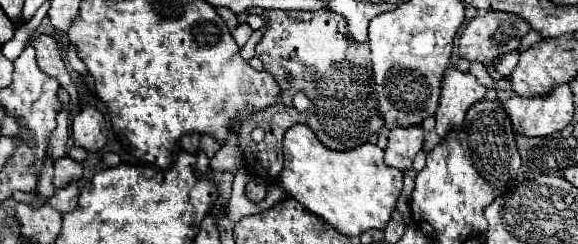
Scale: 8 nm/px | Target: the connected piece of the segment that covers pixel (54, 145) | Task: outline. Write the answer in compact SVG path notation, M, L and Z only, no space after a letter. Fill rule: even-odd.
M64 104L62 111L57 115L57 127L49 137L49 147L47 153L51 159L59 159L67 155L67 147L69 147L69 108L68 104Z

